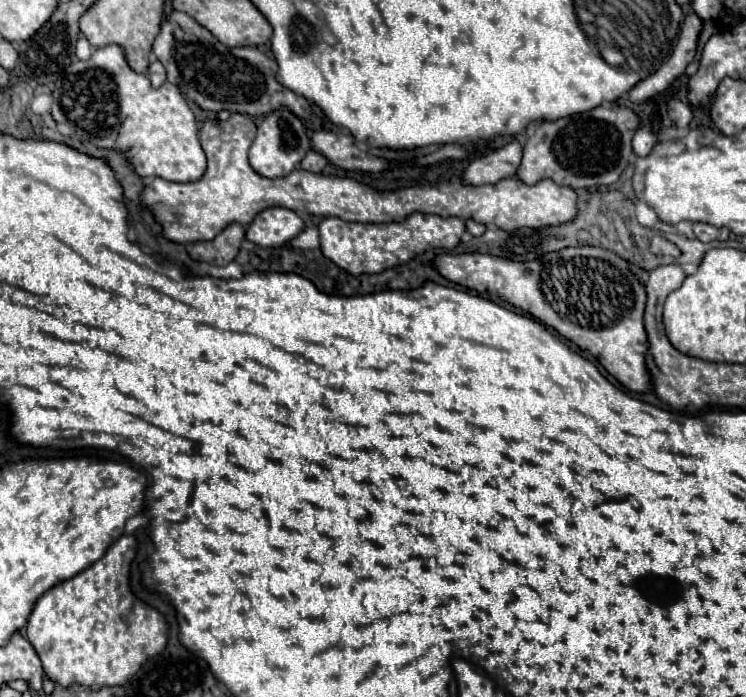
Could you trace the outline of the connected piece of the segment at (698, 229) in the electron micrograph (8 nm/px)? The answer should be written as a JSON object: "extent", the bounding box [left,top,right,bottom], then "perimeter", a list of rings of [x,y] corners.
{"extent":[693,222,729,242],"perimeter":[[[697,222],[693,224],[693,230],[695,230],[695,236],[701,240],[701,242],[713,242],[713,240],[721,240],[725,242],[729,238],[729,228],[713,228],[711,224],[703,224],[703,222]]]}

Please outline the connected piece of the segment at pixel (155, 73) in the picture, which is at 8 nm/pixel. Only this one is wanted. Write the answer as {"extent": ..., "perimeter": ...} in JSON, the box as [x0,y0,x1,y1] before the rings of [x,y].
{"extent":[147,60,165,88],"perimeter":[[[153,60],[151,62],[147,74],[149,74],[149,80],[151,80],[153,88],[159,88],[165,82],[165,68],[163,68],[163,64],[159,60]]]}

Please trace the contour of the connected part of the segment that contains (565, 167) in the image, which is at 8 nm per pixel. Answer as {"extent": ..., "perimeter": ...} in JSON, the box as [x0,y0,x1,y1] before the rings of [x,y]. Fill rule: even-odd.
{"extent":[517,106,641,188],"perimeter":[[[597,106],[589,112],[567,116],[555,122],[543,122],[535,134],[527,140],[523,148],[523,162],[517,170],[517,178],[525,184],[537,184],[543,178],[551,178],[557,184],[569,186],[569,188],[591,188],[591,186],[603,186],[603,184],[615,184],[625,170],[625,166],[633,160],[633,148],[631,138],[641,126],[641,118],[631,108],[617,108],[617,106]]]}

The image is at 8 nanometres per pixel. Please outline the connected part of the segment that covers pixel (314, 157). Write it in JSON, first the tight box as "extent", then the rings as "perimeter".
{"extent":[301,150,327,172],"perimeter":[[[309,150],[309,152],[305,154],[305,158],[301,160],[301,168],[303,168],[303,170],[309,170],[309,172],[321,172],[325,166],[327,166],[327,158],[321,156],[321,154],[315,152],[315,150]]]}

